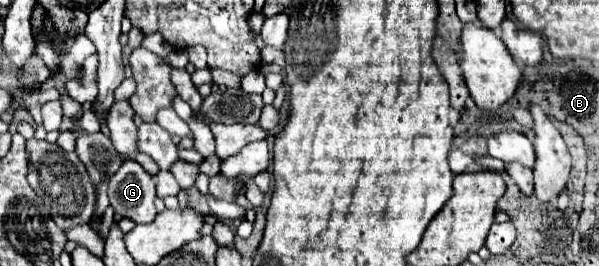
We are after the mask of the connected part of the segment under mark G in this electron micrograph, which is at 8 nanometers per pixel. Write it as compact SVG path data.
M127 160L109 182L109 200L113 210L133 220L149 224L155 218L155 180L135 160Z

